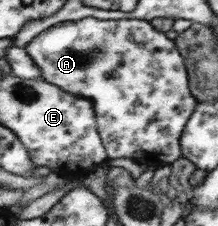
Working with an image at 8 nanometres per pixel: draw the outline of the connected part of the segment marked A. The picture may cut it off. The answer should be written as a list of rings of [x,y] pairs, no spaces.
[[[92,17],[68,21],[38,34],[25,50],[40,68],[40,79],[92,102],[97,131],[110,160],[130,158],[145,166],[164,166],[181,157],[179,140],[197,101],[191,94],[187,68],[175,42],[154,29],[149,21],[132,18],[98,20]]]

